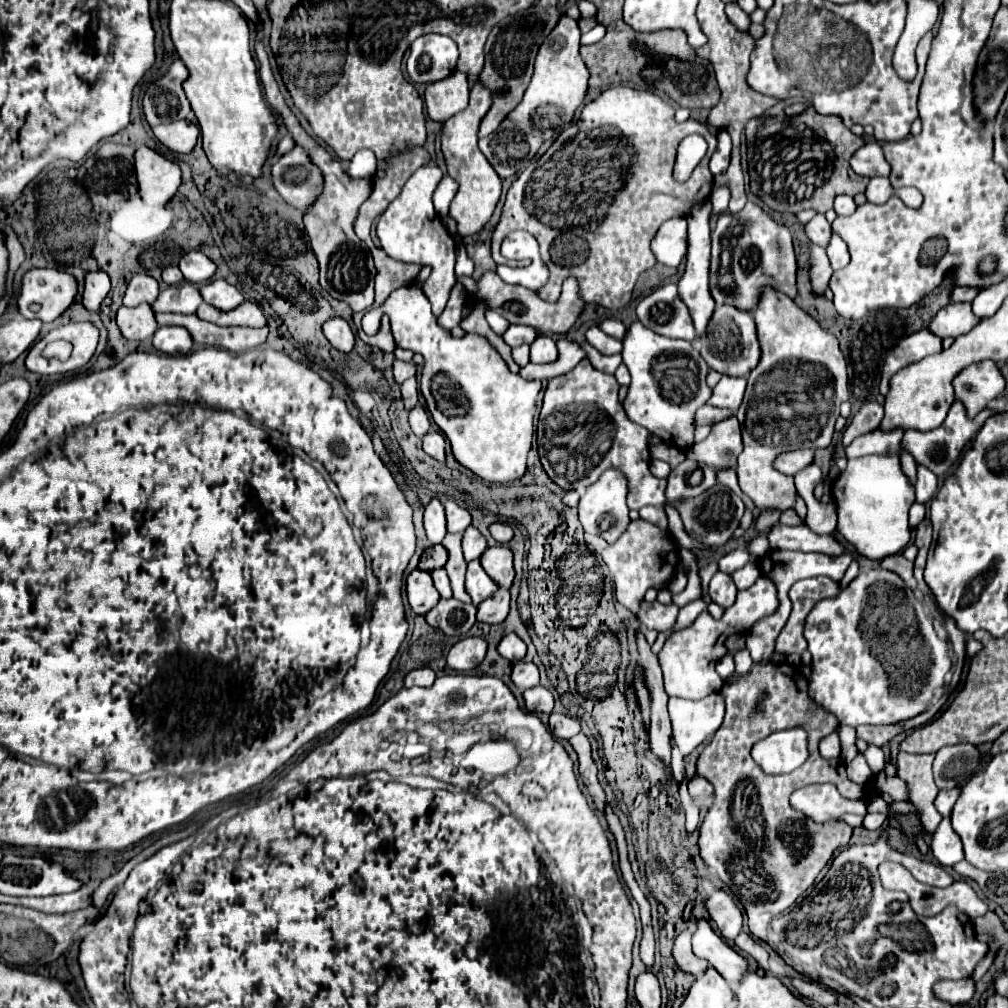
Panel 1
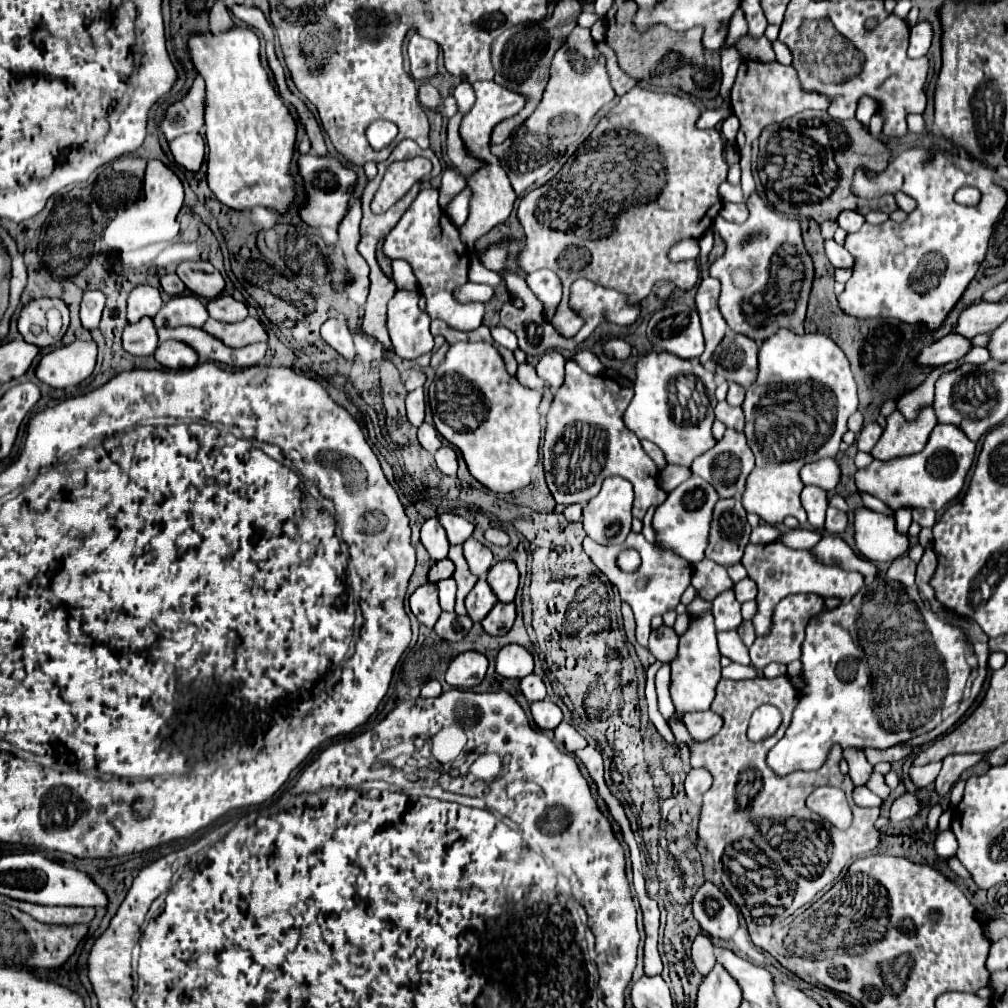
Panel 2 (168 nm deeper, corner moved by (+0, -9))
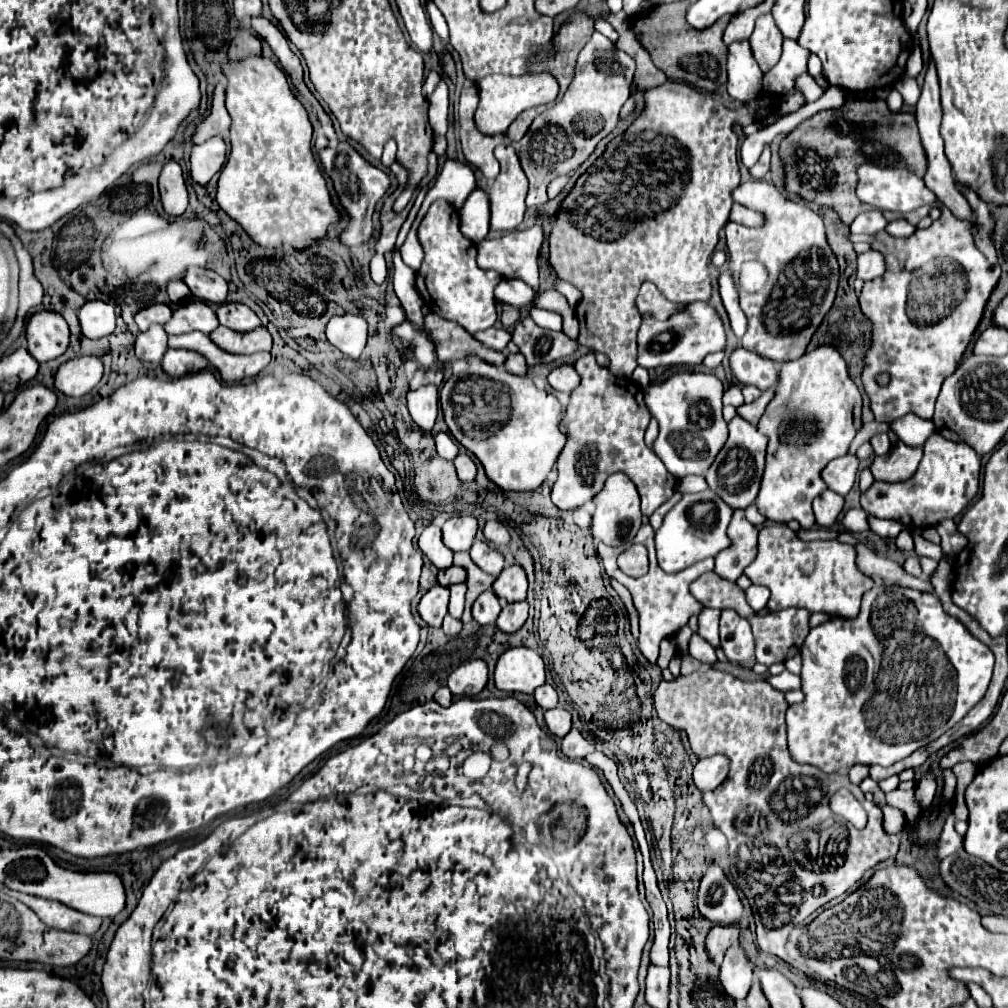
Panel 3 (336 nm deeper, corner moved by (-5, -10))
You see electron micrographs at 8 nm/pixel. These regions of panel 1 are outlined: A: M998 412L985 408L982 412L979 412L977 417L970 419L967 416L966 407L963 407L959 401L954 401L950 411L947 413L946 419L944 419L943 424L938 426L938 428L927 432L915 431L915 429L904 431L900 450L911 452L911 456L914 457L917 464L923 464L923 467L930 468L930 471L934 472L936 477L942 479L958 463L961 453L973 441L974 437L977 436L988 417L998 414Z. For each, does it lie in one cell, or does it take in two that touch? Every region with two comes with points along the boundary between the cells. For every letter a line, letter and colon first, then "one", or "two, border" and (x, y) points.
A: one

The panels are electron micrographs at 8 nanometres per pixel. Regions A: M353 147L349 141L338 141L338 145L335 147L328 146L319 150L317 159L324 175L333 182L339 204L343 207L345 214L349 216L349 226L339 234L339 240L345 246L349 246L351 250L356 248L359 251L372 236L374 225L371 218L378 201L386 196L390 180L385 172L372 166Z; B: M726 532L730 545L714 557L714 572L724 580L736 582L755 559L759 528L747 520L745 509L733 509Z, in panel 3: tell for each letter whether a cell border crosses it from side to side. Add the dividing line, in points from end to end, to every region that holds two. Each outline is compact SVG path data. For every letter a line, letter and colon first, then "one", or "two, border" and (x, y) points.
A: one
B: one

